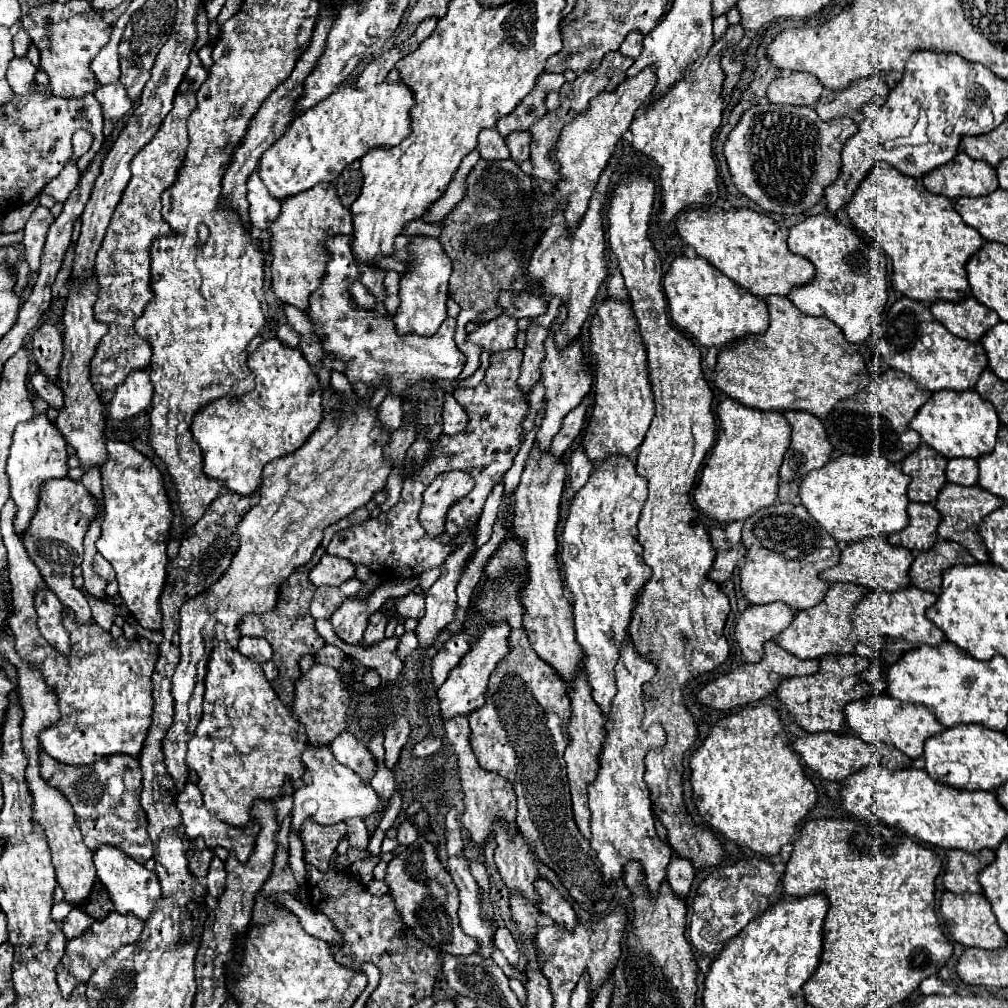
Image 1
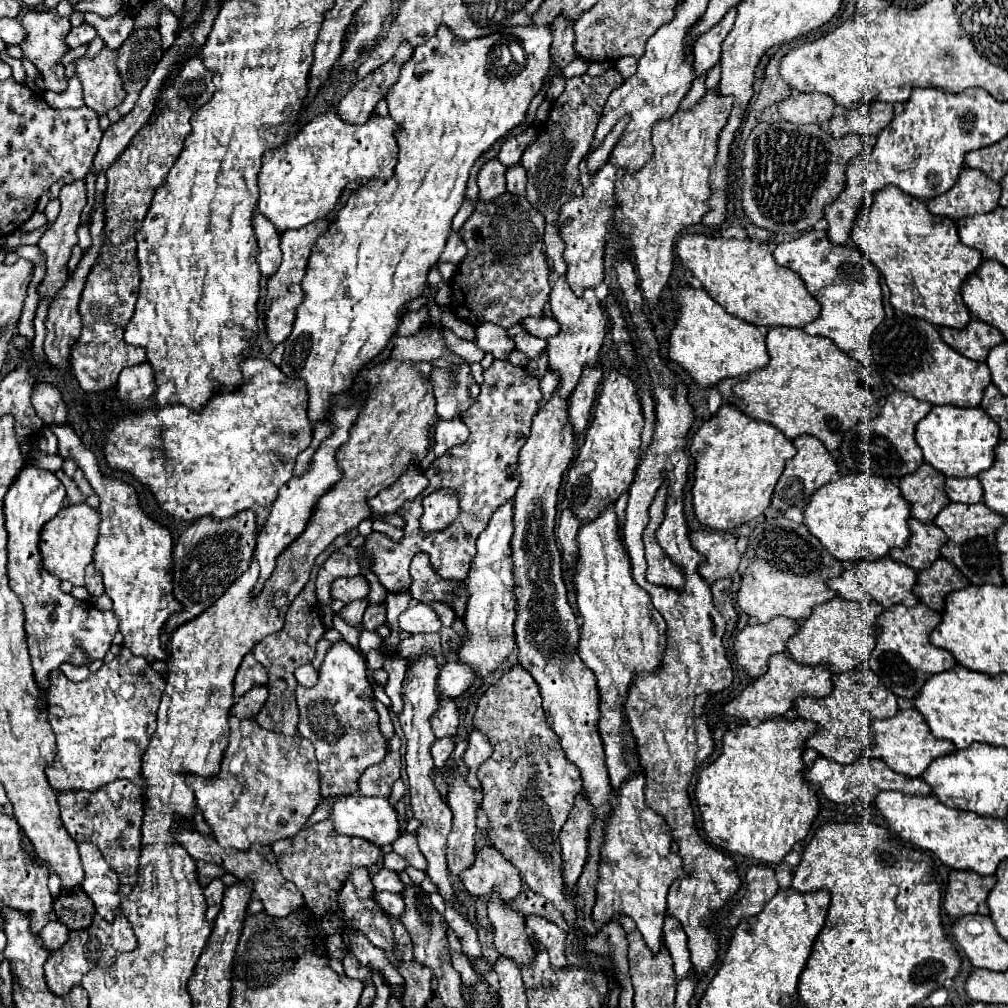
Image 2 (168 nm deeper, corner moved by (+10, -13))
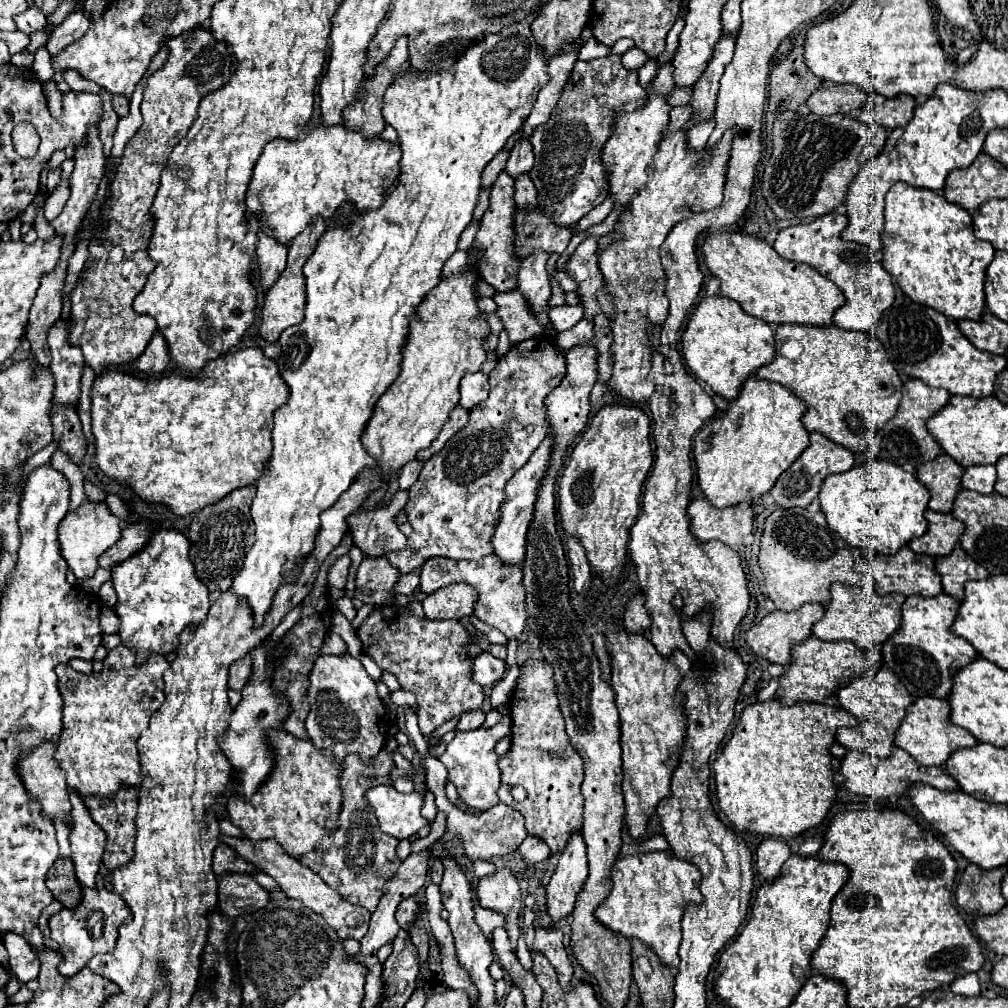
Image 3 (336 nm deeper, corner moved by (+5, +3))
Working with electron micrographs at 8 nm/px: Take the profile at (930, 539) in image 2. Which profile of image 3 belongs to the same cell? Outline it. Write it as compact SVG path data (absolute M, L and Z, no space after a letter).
M926 512L928 520L928 532L920 538L914 538L908 546L916 554L928 554L928 556L948 556L956 544L960 534L964 532L964 524L956 520L952 514L942 514L942 512Z

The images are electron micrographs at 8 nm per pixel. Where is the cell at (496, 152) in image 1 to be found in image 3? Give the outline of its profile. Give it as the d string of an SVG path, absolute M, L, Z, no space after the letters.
M500 172L498 180L492 186L490 206L482 216L482 224L474 242L474 246L482 250L482 258L478 264L480 274L490 286L494 286L496 292L512 292L518 284L516 274L518 274L520 262L516 260L516 252L514 252L514 212L516 212L514 180L506 172Z

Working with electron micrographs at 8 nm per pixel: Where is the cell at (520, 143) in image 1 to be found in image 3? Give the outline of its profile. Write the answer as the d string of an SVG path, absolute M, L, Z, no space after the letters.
M520 176L520 180L516 180L516 204L520 208L524 208L526 212L532 212L538 208L538 200L536 200L536 188L530 180L530 176Z

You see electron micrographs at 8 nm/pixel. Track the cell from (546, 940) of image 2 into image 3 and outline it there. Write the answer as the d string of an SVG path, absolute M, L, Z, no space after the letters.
M536 928L536 938L532 942L532 948L550 960L550 964L558 974L558 982L562 990L568 992L572 982L572 964L568 960L568 954L562 942L562 932L556 928Z

